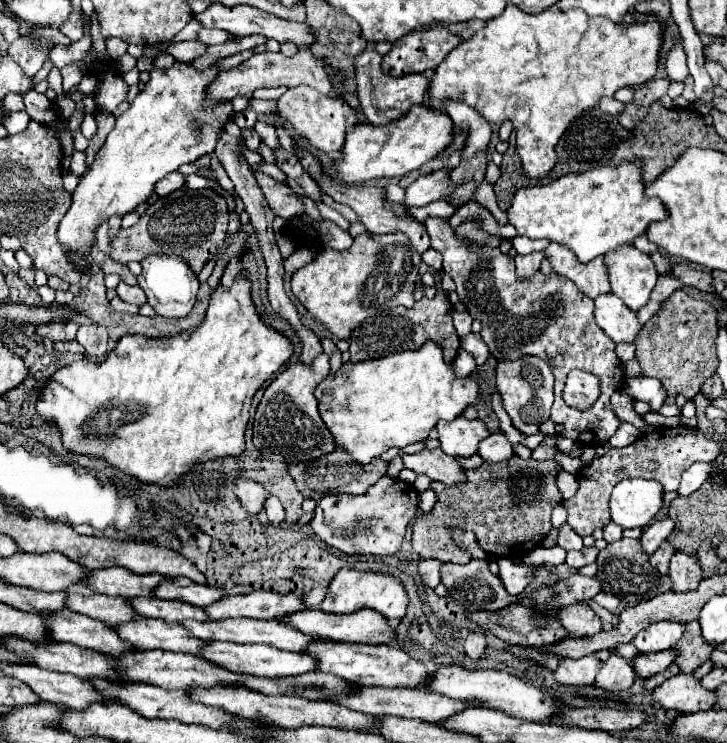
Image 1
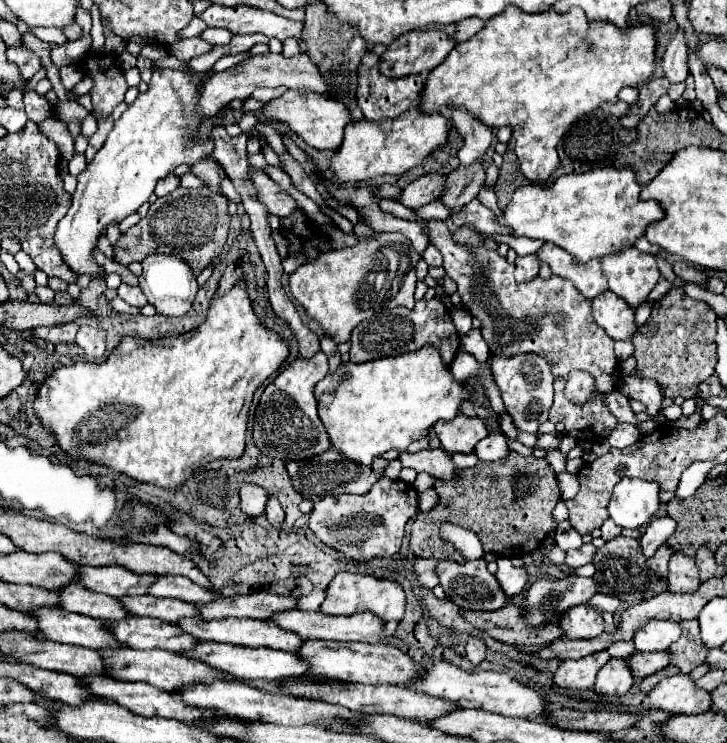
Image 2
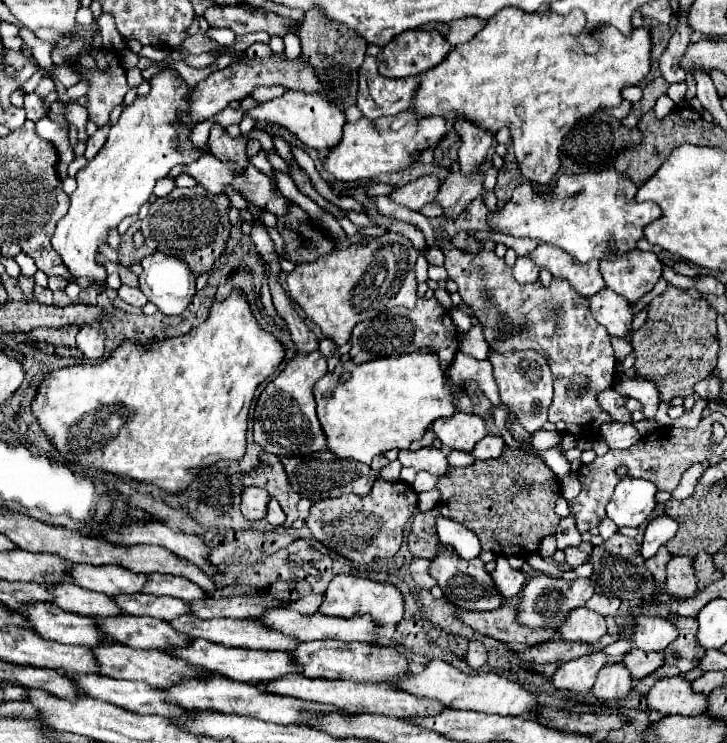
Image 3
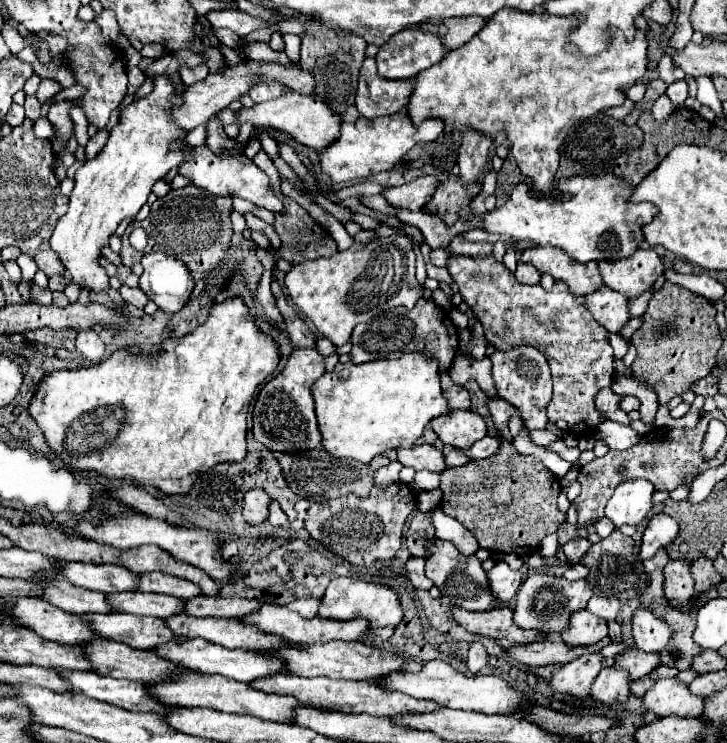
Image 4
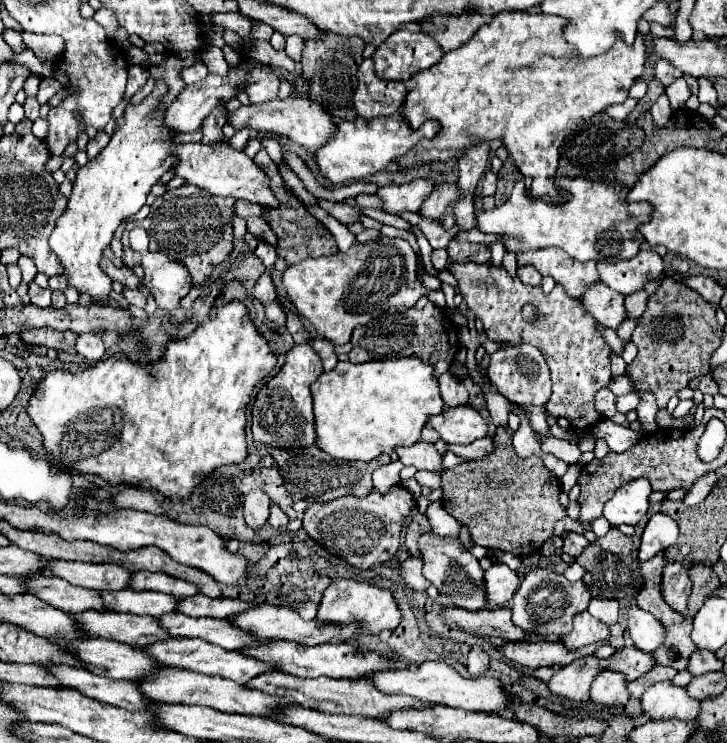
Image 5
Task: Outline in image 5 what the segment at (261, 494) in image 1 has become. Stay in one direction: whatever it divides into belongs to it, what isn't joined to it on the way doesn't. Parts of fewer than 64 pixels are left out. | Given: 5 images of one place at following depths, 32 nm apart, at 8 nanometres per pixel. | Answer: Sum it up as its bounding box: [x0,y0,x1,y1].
[244,490,270,528]

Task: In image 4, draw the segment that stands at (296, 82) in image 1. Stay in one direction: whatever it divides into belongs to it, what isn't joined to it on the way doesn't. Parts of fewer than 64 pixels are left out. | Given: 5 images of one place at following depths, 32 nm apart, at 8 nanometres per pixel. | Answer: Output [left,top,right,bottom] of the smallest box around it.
[172,60,316,130]

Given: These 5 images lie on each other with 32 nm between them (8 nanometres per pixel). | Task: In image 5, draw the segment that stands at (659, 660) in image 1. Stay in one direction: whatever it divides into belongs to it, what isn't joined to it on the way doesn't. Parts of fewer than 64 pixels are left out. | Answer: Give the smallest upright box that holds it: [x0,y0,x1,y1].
[604,648,656,682]

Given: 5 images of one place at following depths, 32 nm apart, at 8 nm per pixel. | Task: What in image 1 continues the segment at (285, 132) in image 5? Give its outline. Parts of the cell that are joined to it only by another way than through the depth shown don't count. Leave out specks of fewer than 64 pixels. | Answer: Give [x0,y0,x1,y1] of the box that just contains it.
[278,86,358,152]

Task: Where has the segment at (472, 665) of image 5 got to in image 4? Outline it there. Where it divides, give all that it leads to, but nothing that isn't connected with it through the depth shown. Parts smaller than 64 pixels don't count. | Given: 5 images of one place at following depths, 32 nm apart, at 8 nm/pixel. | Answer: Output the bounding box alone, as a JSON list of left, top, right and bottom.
[466,642,488,674]

